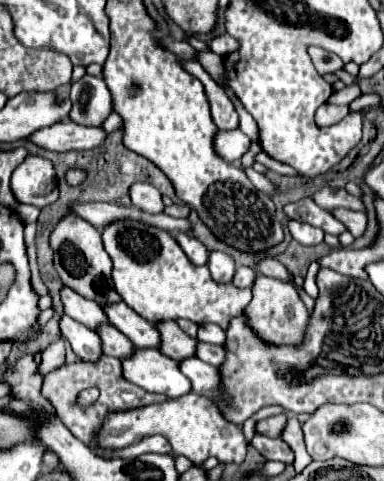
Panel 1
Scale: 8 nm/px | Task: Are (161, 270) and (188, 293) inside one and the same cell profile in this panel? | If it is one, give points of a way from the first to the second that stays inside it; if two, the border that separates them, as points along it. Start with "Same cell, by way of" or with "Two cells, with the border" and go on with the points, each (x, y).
Same cell, by way of (168, 289)

